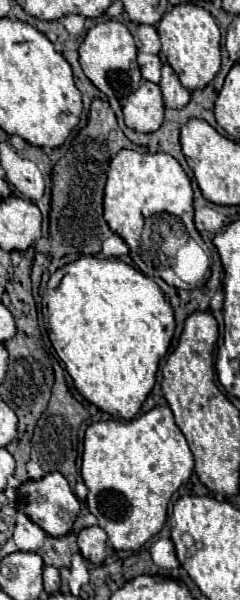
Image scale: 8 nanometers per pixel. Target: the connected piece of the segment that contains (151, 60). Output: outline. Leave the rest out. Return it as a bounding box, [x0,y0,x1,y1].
[138,52,162,82]

